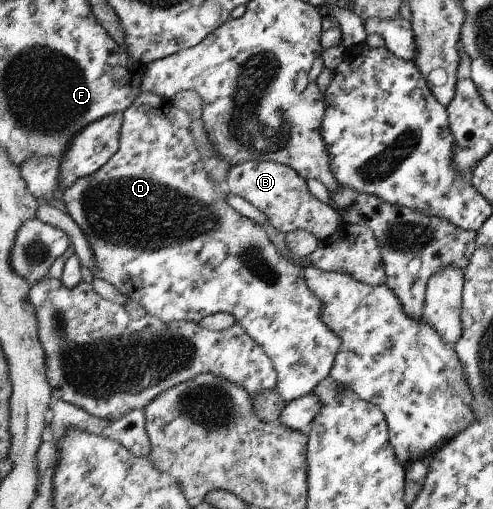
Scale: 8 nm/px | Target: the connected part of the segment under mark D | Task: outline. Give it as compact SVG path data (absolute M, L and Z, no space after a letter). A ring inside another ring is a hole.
M143 92L140 98L125 112L122 144L118 154L96 174L82 178L70 190L62 194L69 213L86 233L94 252L96 252L96 266L88 272L90 272L92 279L104 279L115 284L125 295L136 299L143 305L148 314L157 316L167 323L182 322L182 318L199 323L207 316L218 312L232 313L235 322L238 322L246 330L246 334L250 334L250 338L254 338L254 342L258 342L258 346L262 346L266 354L273 360L278 374L277 393L287 402L294 401L298 397L312 392L324 378L332 373L338 350L341 350L342 339L338 334L334 334L334 331L330 330L330 327L326 326L322 320L322 302L314 294L314 291L310 290L305 279L305 270L288 260L288 257L292 257L289 253L285 256L278 252L278 248L270 242L266 230L261 225L257 225L253 220L238 214L238 211L226 202L226 194L223 190L218 190L220 184L214 184L214 178L206 170L202 152L200 152L196 138L192 134L192 122L194 122L192 116L186 110L176 106L173 98L164 98L164 96L158 96L154 92ZM210 244L214 244L214 268L210 264L202 262L202 258L200 258L200 252L204 248L208 248Z

